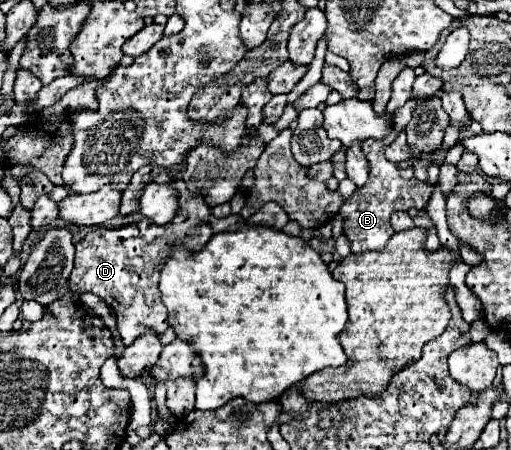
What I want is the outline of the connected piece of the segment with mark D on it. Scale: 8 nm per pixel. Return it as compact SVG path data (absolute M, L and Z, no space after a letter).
M183 179L171 181L171 187L173 185L175 191L179 191L179 209L171 223L159 227L151 221L139 221L115 229L97 227L75 245L75 267L69 275L69 289L79 293L91 291L103 297L117 317L121 341L125 345L133 343L143 331L153 329L155 333L163 333L167 329L167 307L161 303L157 285L169 247L179 241L189 251L199 251L213 235L213 229L207 223L211 209L205 199L191 195Z

